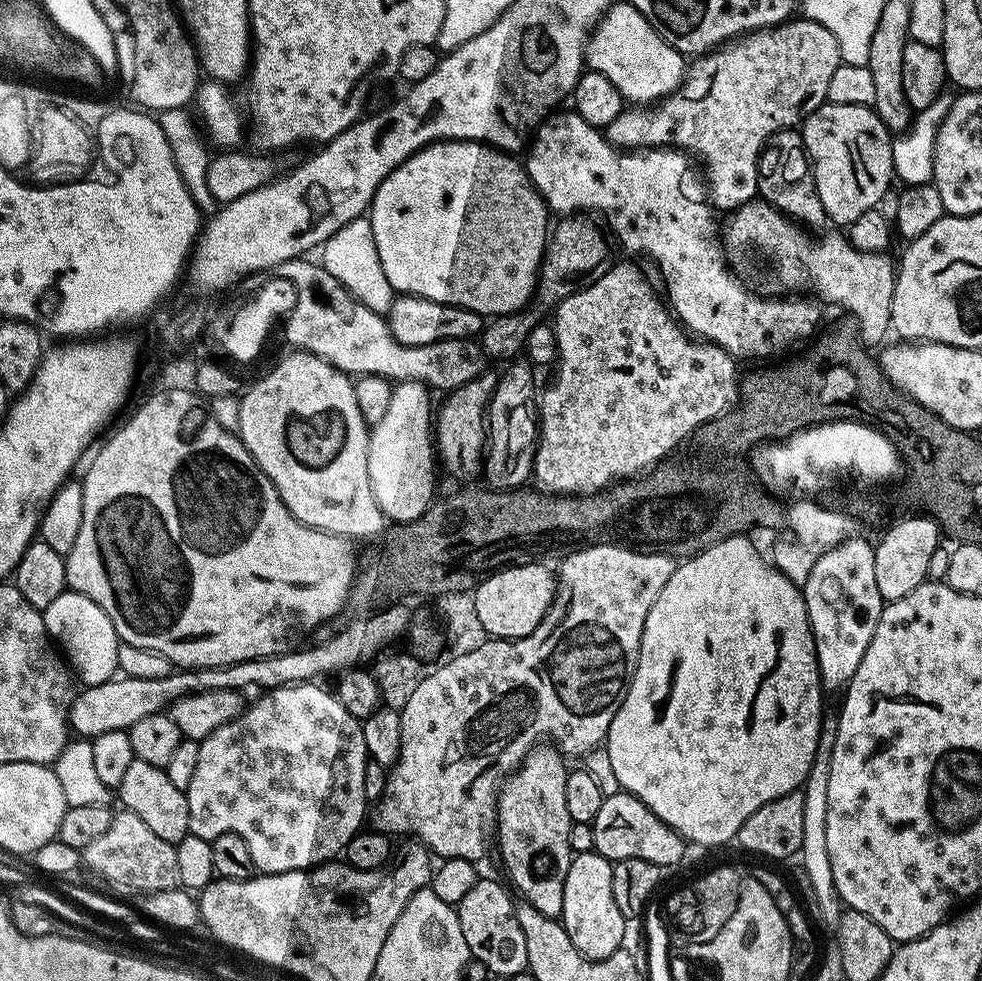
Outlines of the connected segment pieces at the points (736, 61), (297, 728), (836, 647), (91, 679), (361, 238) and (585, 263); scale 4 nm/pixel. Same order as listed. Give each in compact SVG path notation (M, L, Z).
M793 18L777 28L750 32L717 48L715 52L695 57L678 91L665 96L655 107L629 107L608 124L606 135L610 143L625 150L671 148L675 145L702 165L711 203L717 209L741 208L757 199L756 163L760 161L760 153L764 151L768 137L776 132L795 129L804 117L826 103L830 78L841 63L838 38L834 38L826 26L813 20Z
M305 682L302 684L283 684L281 688L273 688L265 691L244 712L244 700L237 689L230 690L206 690L205 692L192 692L188 696L178 698L172 704L170 715L172 721L178 726L181 737L185 740L200 741L198 750L198 767L194 769L194 778L190 778L188 787L188 805L190 806L190 822L188 831L198 838L213 840L227 832L238 834L242 842L250 850L250 858L254 858L254 866L257 873L289 872L290 870L302 870L314 868L318 864L327 864L335 861L343 853L344 847L361 831L366 824L366 812L364 806L366 799L363 792L366 764L369 762L369 754L366 750L366 738L362 738L363 723L342 706L342 702L336 696L335 691L319 688L319 683Z
M860 539L843 540L838 546L826 550L826 554L822 554L818 562L814 562L810 578L806 578L806 582L802 585L812 637L816 639L820 687L828 694L847 689L848 683L854 678L854 670L858 670L866 654L866 646L870 646L870 638L874 638L874 630L878 630L878 618L886 603L882 594L878 594L878 582L874 582L876 549L871 543L867 544Z
M65 590L42 611L49 636L81 685L101 684L117 675L116 667L122 664L122 641L114 630L114 622L110 622L106 610L102 610L98 602L81 592Z
M367 215L354 218L354 222L346 222L342 230L325 242L322 246L322 263L355 300L362 302L375 312L386 314L392 308L392 301L396 299L396 293L390 286L390 278L386 278L386 272L382 270L382 258L378 258L378 246L374 246L374 230L372 221Z
M570 214L561 217L557 226L553 227L549 237L546 257L541 260L537 286L533 293L532 307L540 314L548 315L578 286L575 276L599 273L606 265L608 244L603 232L587 215Z

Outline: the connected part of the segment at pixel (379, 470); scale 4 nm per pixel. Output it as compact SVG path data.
M413 380L399 381L393 387L390 394L390 407L386 410L386 415L377 422L376 425L371 427L368 434L368 453L366 454L366 470L370 470L370 490L374 490L374 498L378 502L378 506L382 510L385 521L391 522L393 525L409 524L417 520L419 516L423 516L425 510L432 505L434 497L437 495L438 489L436 489L436 464L438 468L438 460L434 455L434 404L432 408L432 396L428 385L419 384Z

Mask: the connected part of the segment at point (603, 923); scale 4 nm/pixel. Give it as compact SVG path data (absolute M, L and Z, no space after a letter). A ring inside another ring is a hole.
M576 854L566 874L566 890L562 890L562 923L570 942L587 960L610 958L624 940L626 921L614 906L614 890L610 881L610 862L605 856Z

